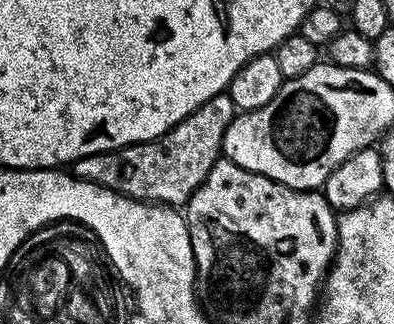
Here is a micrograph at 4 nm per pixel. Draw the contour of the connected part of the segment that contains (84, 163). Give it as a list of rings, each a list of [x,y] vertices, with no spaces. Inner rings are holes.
[[[227,92],[219,93],[206,103],[202,103],[202,107],[195,109],[190,116],[182,119],[173,129],[166,130],[161,137],[155,137],[153,141],[143,141],[137,145],[127,145],[114,151],[86,155],[72,162],[70,172],[73,177],[101,185],[124,197],[133,197],[136,201],[173,207],[187,206],[194,191],[204,182],[206,175],[210,175],[210,167],[214,167],[214,163],[221,160],[226,127],[230,127],[237,112],[237,107],[228,97]]]

